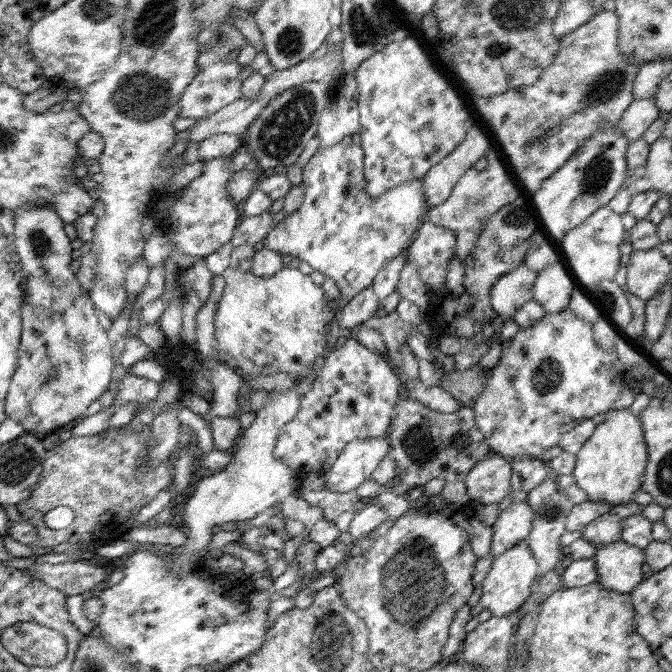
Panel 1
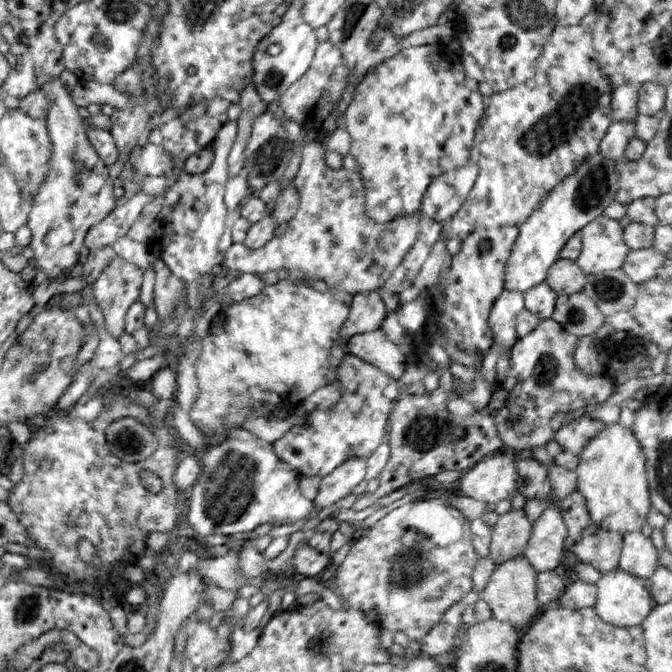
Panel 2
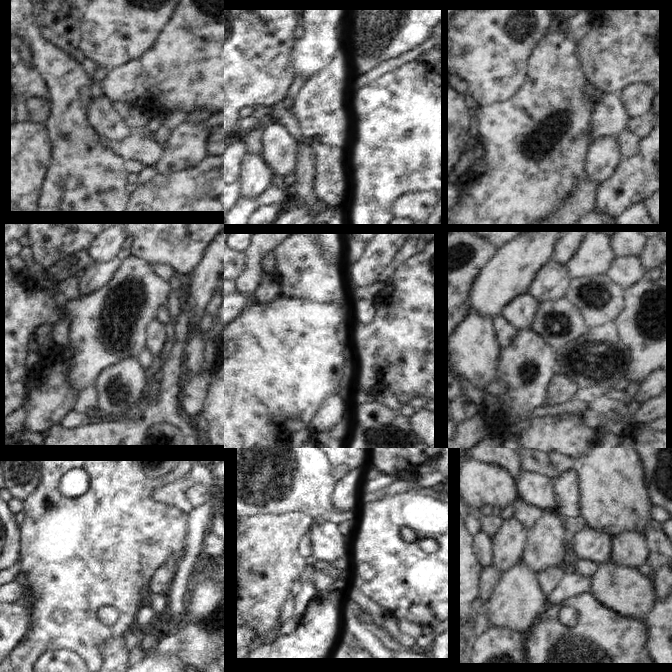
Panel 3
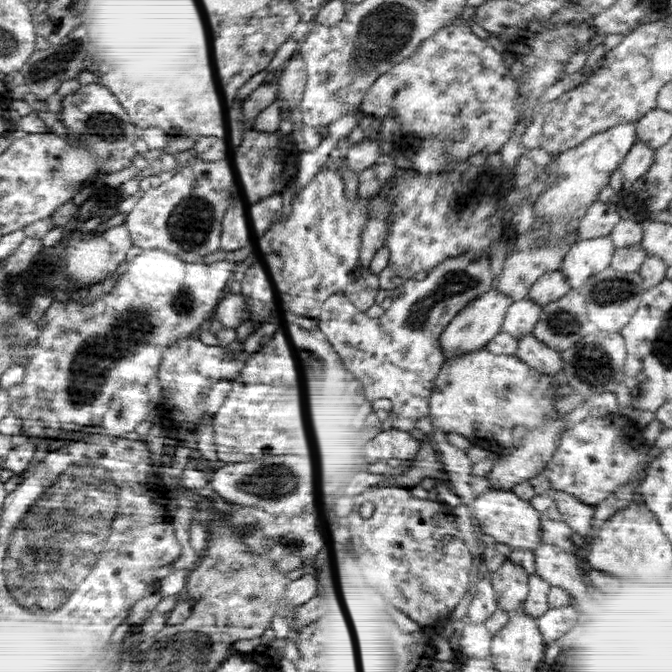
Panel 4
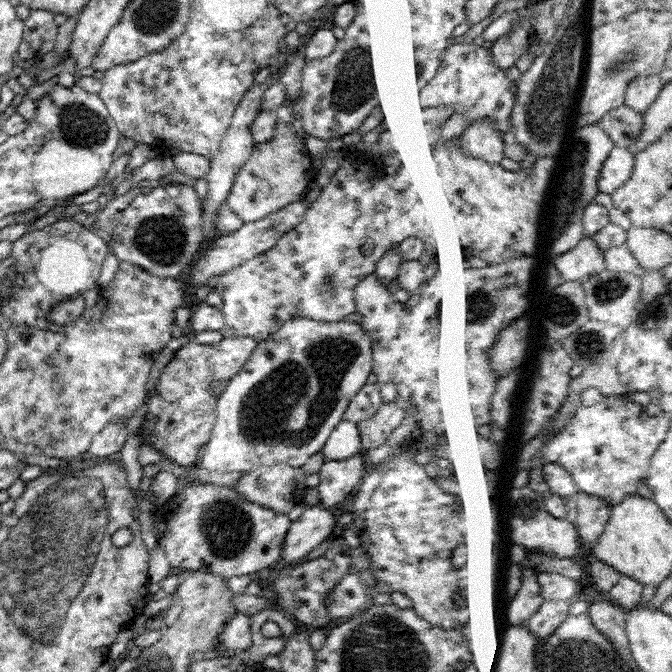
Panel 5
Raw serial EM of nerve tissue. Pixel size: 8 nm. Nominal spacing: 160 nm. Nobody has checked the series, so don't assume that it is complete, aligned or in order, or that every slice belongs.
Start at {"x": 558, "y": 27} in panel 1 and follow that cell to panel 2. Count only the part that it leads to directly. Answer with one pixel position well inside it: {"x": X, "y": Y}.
{"x": 576, "y": 2}

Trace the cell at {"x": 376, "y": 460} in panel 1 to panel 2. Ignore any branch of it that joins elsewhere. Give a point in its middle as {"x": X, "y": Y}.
{"x": 333, "y": 487}

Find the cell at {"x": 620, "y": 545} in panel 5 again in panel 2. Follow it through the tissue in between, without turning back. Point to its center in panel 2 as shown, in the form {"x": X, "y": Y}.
{"x": 612, "y": 473}

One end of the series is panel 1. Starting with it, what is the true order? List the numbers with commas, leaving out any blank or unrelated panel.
1, 2, 3, 4, 5

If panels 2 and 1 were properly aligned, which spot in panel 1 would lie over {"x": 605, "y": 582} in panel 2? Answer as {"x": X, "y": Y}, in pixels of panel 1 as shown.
{"x": 603, "y": 563}

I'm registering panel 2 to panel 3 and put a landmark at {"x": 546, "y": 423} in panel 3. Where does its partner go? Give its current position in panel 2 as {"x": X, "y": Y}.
{"x": 573, "y": 409}

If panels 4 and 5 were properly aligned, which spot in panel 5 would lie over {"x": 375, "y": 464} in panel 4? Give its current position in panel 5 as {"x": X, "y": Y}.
{"x": 394, "y": 467}

